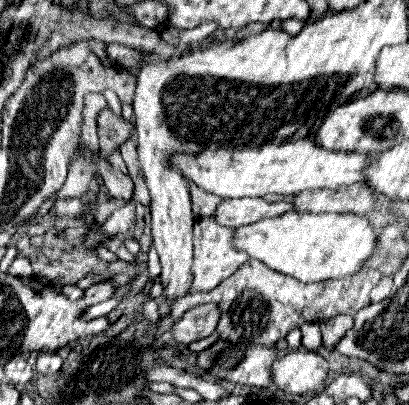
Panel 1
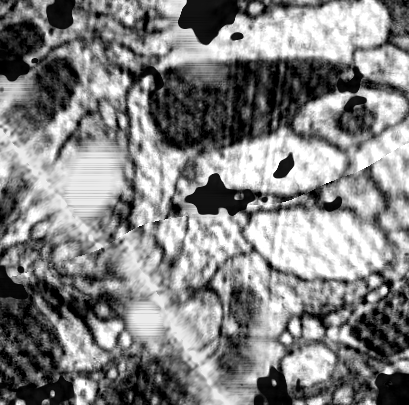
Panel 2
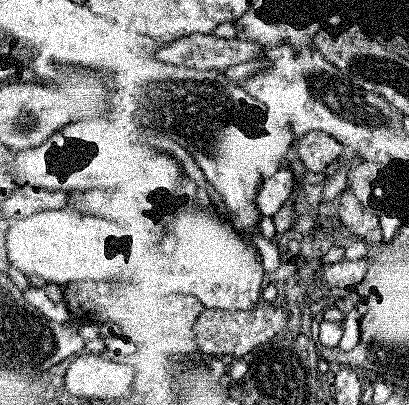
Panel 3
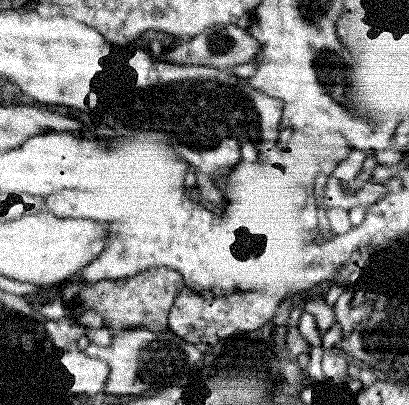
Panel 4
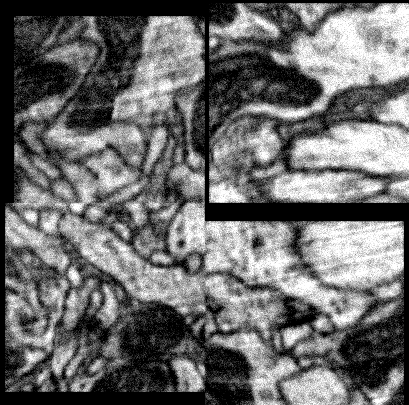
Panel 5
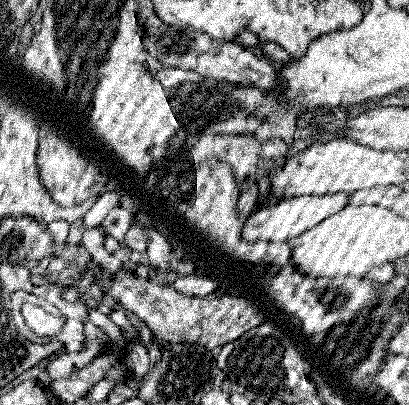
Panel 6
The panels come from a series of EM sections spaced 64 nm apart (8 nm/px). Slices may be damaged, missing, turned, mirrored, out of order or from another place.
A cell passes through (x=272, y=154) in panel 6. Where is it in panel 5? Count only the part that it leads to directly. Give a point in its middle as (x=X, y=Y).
(x=260, y=134)

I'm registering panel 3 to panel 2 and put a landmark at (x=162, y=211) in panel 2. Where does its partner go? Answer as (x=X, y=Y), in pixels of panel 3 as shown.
(x=232, y=223)

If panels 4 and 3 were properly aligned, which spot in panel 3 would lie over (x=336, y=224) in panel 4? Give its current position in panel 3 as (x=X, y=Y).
(x=364, y=237)

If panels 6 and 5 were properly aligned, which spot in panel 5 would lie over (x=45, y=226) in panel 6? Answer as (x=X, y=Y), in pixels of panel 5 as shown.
(x=17, y=216)

